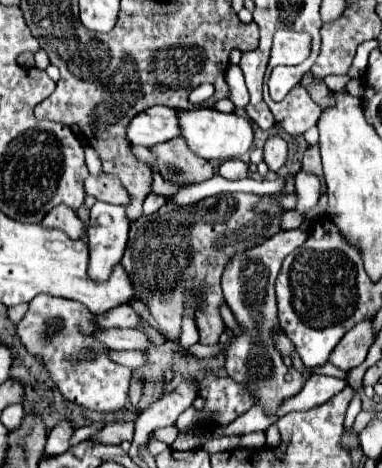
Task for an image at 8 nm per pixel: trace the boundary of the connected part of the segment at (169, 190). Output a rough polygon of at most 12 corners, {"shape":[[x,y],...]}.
{"shape":[[153,171],[153,193],[173,195],[177,185],[161,179],[157,171]]}

